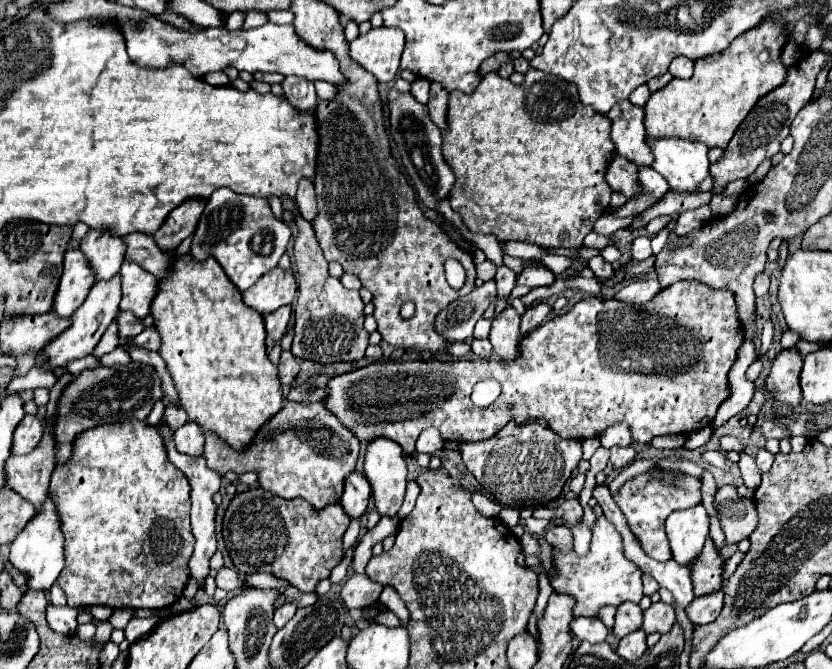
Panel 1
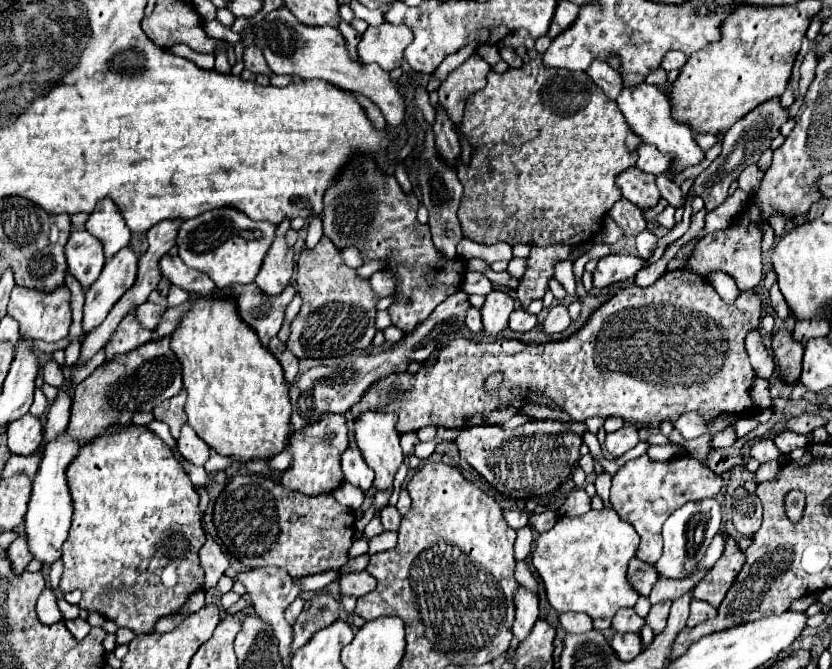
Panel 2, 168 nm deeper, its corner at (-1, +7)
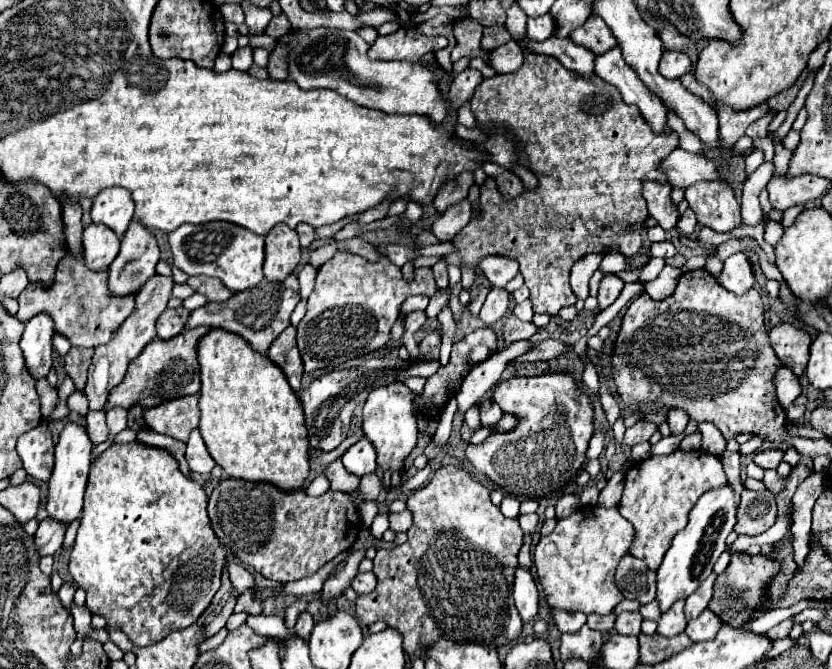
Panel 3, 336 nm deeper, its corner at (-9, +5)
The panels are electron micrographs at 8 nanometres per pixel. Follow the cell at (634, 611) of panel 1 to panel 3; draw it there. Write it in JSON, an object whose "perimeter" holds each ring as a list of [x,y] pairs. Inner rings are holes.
{"perimeter":[[[624,611],[618,615],[614,629],[622,635],[640,635],[640,625],[642,625],[642,615],[638,611],[634,613]]]}

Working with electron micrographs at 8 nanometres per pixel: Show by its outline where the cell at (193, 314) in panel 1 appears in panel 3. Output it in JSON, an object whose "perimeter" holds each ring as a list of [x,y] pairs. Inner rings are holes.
{"perimeter":[[[212,327],[198,343],[198,363],[200,363],[200,379],[202,379],[202,389],[200,389],[200,433],[202,433],[202,439],[212,455],[212,459],[230,475],[230,477],[236,477],[236,479],[244,479],[244,481],[268,481],[268,483],[274,483],[276,487],[282,487],[282,491],[294,491],[294,489],[300,489],[308,477],[308,433],[306,433],[306,427],[304,427],[304,411],[302,411],[302,405],[298,403],[298,397],[296,393],[292,391],[292,387],[286,383],[286,377],[284,373],[278,369],[276,363],[272,363],[266,355],[254,351],[250,347],[250,343],[246,339],[242,339],[240,335],[236,333],[230,333],[222,327]]]}

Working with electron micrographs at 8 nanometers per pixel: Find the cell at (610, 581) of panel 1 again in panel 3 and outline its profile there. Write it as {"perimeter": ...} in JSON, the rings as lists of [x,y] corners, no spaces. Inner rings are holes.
{"perimeter":[[[580,507],[566,519],[558,519],[556,529],[540,537],[534,547],[534,565],[544,585],[550,607],[564,611],[582,611],[608,615],[624,599],[614,583],[614,573],[634,543],[634,527],[618,513],[618,509]]]}

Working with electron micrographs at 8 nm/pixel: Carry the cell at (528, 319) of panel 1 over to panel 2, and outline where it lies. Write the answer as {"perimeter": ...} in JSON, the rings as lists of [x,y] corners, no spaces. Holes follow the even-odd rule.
{"perimeter":[[[518,309],[518,311],[514,311],[514,313],[510,315],[508,327],[510,327],[512,331],[520,331],[520,333],[530,331],[530,329],[536,327],[536,315],[528,315],[524,309]]]}

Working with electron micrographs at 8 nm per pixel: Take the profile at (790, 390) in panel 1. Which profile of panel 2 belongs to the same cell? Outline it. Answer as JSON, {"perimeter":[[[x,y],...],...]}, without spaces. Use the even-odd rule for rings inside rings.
{"perimeter":[[[780,329],[772,335],[772,353],[780,367],[780,375],[788,385],[796,383],[802,371],[802,353],[804,345],[792,339],[792,333]]]}

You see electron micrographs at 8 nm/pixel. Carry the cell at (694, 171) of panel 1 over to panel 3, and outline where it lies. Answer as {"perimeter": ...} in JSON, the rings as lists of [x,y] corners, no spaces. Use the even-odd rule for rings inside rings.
{"perimeter":[[[618,47],[596,57],[596,75],[618,87],[624,103],[634,103],[652,131],[662,133],[668,127],[668,107],[642,83],[638,73],[624,61]]]}

